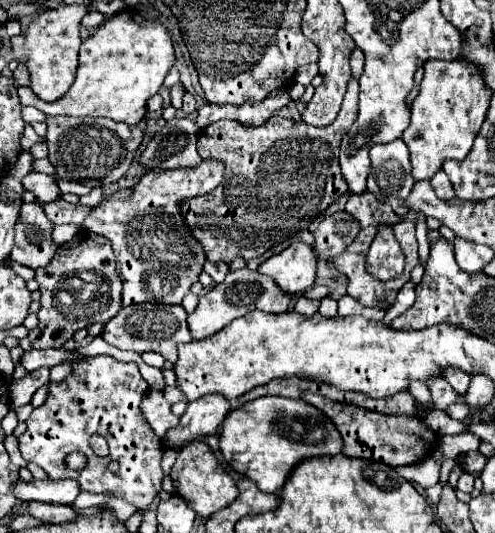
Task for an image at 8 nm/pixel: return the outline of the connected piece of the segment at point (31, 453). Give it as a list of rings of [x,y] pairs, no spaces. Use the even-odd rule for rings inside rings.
[[[110,355],[78,359],[74,363],[74,371],[70,377],[66,377],[62,383],[48,383],[48,397],[46,397],[44,405],[34,409],[32,415],[28,417],[28,421],[26,421],[28,429],[22,437],[18,437],[22,457],[30,463],[40,465],[52,479],[72,477],[78,481],[82,491],[110,495],[112,499],[124,499],[126,503],[134,505],[138,511],[148,509],[148,505],[154,501],[154,497],[162,491],[164,473],[160,469],[160,461],[162,461],[160,439],[156,437],[156,433],[152,431],[152,427],[140,413],[140,401],[146,391],[148,391],[148,383],[142,379],[136,363],[120,363]],[[94,433],[102,435],[108,441],[108,447],[110,447],[108,457],[98,457],[94,451],[90,451],[88,441]],[[72,451],[82,451],[86,455],[88,463],[82,471],[70,471],[64,465],[64,457]],[[110,461],[118,461],[120,469],[116,473],[112,473],[108,469]]]

